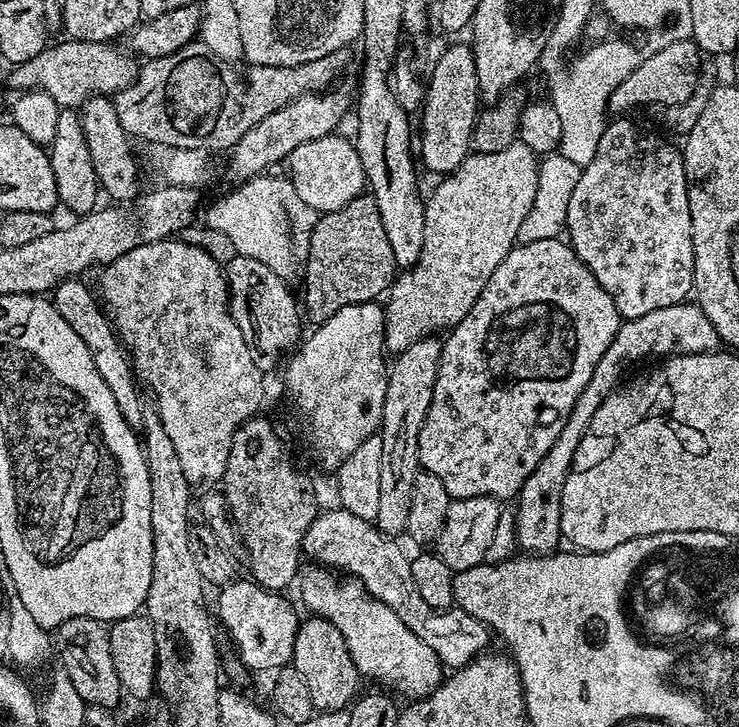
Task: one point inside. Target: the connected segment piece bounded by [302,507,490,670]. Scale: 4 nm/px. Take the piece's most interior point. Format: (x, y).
(336, 539)

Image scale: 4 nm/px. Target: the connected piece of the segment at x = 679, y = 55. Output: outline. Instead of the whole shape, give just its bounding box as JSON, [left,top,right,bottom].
[608,39,702,114]

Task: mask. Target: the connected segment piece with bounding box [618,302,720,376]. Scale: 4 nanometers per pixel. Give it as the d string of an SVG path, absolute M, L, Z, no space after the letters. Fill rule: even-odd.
M692 302L652 310L641 318L624 320L618 330L622 334L622 360L618 360L618 373L624 376L630 367L644 358L660 358L715 351L719 347L717 331L699 305Z

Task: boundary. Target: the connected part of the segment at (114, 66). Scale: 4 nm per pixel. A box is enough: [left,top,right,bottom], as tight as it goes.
[11,38,141,110]

